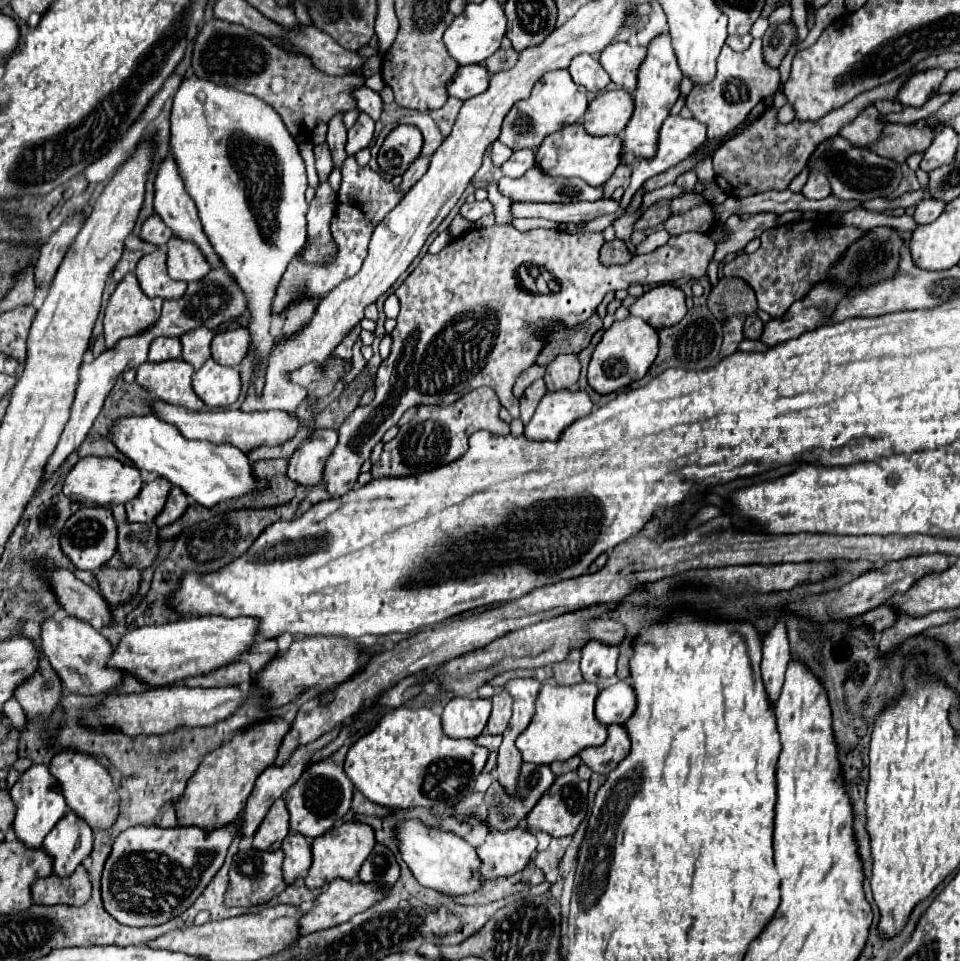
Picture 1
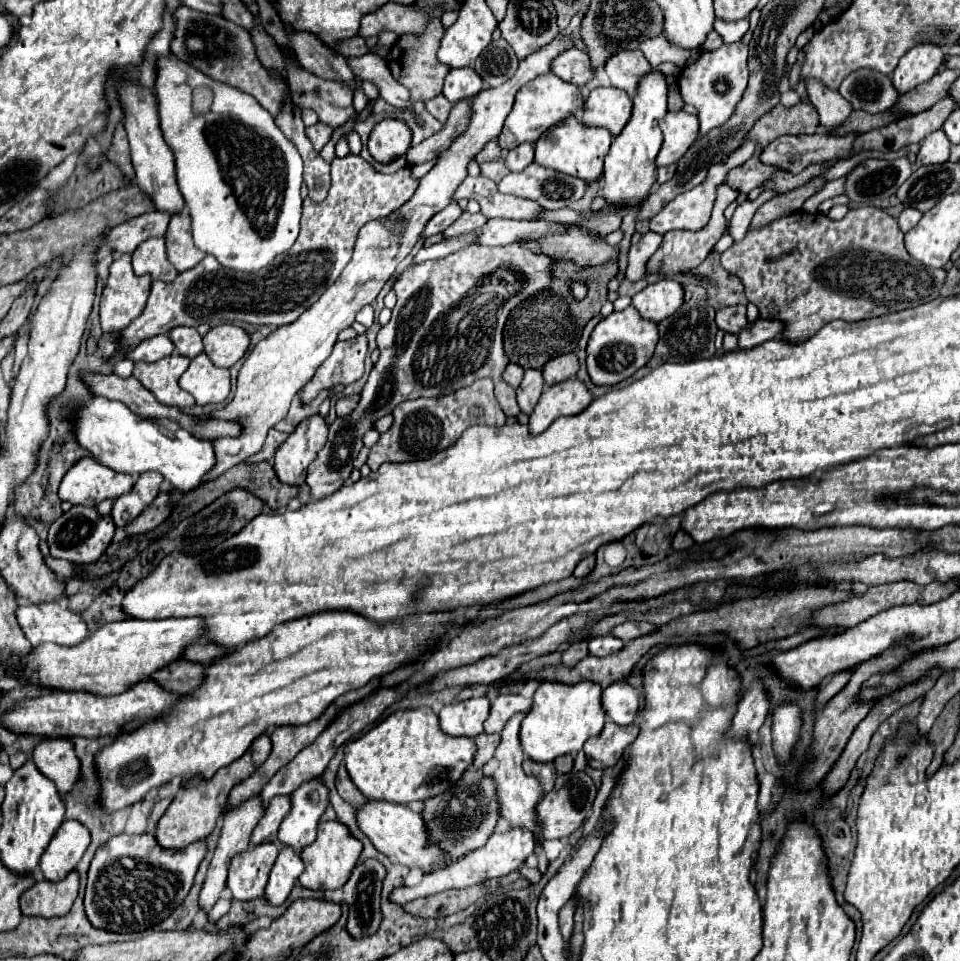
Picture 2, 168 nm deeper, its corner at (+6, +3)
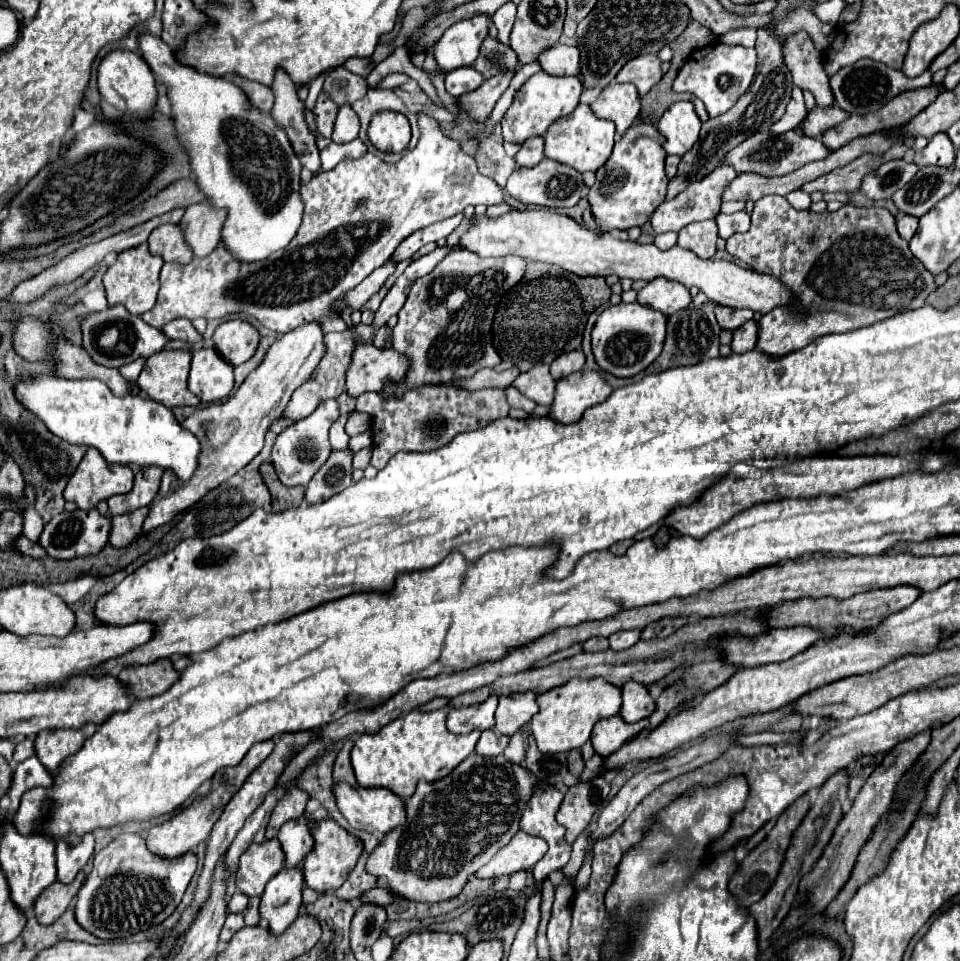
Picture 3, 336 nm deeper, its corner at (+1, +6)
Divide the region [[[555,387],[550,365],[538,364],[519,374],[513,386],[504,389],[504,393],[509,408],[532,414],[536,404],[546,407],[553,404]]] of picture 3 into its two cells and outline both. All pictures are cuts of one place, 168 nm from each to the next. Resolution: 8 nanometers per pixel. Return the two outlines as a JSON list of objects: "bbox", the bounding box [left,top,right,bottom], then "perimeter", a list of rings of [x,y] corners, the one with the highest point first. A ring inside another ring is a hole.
[{"bbox":[513,364,556,407],"perimeter":[[[538,364],[522,372],[513,386],[538,405],[550,407],[553,404],[556,381],[550,375],[550,365]]]},{"bbox":[504,386,536,414],"perimeter":[[[510,386],[504,389],[504,393],[509,408],[521,409],[526,411],[528,414],[532,414],[536,407],[536,403],[534,403],[534,401],[530,401],[528,397],[525,397],[519,389],[516,389],[514,386]]]}]

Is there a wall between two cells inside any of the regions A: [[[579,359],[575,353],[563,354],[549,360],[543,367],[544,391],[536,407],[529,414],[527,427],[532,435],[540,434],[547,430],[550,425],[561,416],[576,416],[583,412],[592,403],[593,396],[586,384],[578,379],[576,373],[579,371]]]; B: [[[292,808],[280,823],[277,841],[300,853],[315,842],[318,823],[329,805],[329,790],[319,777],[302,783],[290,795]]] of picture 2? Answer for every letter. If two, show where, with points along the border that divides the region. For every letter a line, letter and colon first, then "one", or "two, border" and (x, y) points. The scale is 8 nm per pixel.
A: two, border (575, 377), (569, 377), (564, 381), (545, 387)
B: one

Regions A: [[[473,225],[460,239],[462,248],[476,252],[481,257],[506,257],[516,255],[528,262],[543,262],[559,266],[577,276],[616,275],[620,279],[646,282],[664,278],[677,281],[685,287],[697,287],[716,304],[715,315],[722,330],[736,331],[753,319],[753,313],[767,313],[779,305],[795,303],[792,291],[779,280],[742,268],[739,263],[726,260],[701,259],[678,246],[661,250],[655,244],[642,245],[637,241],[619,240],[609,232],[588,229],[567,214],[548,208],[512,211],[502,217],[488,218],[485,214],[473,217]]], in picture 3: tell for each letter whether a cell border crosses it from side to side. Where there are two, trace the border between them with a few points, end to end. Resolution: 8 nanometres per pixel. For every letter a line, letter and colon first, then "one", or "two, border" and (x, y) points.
A: two, border (716, 304), (733, 306), (735, 308), (747, 307), (754, 311)

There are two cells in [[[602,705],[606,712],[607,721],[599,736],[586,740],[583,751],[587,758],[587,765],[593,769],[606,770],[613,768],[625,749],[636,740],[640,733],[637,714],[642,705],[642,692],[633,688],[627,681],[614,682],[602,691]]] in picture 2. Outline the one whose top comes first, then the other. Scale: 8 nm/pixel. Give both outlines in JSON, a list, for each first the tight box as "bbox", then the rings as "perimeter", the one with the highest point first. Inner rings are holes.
[{"bbox":[602,681,642,726],"perimeter":[[[627,681],[614,682],[602,691],[602,705],[606,712],[607,719],[612,719],[619,726],[628,726],[638,723],[637,714],[642,705],[642,692],[633,688]]]},{"bbox":[583,719,639,770],"perimeter":[[[607,719],[599,736],[586,740],[583,745],[587,765],[599,770],[613,768],[639,733],[638,723],[619,726],[612,719]]]}]

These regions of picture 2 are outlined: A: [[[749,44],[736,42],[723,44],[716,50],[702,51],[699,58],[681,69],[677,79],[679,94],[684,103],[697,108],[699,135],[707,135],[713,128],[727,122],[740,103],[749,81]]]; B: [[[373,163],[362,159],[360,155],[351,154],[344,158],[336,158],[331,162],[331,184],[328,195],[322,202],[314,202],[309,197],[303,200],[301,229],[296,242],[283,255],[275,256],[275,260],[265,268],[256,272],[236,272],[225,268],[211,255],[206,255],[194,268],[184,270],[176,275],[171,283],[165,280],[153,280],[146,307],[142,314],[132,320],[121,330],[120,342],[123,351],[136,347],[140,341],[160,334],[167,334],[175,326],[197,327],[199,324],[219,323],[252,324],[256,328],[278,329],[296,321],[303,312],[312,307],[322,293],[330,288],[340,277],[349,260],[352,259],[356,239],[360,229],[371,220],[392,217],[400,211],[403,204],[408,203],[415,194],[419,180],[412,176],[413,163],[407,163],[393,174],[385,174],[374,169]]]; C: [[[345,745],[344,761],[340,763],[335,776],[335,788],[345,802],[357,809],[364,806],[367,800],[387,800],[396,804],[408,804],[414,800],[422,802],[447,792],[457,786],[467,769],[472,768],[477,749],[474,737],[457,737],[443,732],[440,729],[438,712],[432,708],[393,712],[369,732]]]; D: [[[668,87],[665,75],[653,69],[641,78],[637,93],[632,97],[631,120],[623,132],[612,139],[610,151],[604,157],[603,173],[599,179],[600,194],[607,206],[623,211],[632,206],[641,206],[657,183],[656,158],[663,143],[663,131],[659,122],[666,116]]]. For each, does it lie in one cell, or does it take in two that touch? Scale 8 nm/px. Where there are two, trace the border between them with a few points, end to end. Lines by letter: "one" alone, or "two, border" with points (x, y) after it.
A: one
B: one
C: two, border (343, 762), (353, 784), (367, 799)
D: one

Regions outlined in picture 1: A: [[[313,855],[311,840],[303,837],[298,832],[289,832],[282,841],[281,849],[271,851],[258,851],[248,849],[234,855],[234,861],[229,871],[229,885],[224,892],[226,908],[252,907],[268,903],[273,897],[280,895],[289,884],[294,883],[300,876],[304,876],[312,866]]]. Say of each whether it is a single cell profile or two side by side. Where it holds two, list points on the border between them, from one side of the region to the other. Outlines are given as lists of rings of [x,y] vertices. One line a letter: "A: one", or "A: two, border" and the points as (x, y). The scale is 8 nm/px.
A: two, border (281, 849), (284, 853), (281, 867), (282, 877), (288, 884)

